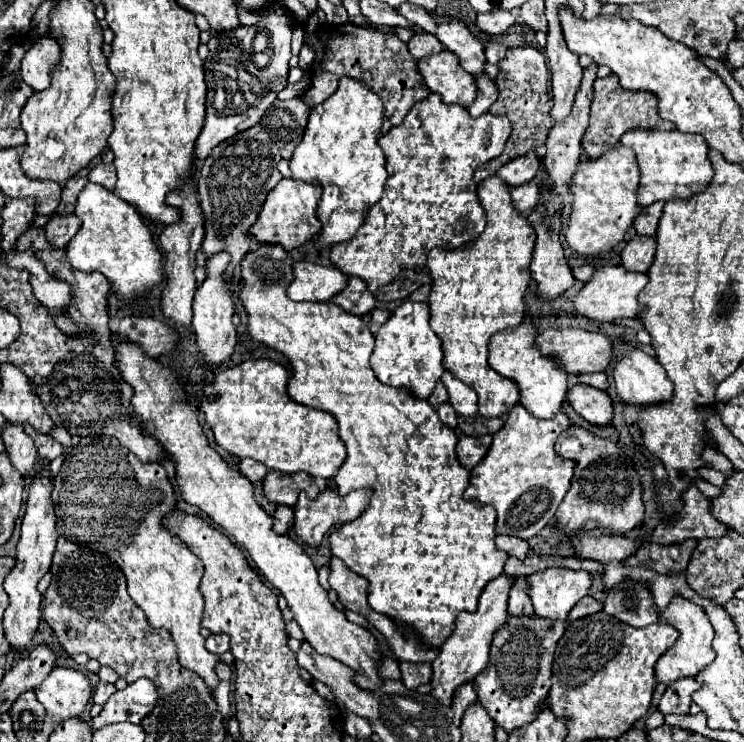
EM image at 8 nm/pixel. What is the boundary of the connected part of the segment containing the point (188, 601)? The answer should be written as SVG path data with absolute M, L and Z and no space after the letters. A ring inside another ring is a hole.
M80 436L70 448L60 474L54 478L52 500L58 516L58 534L74 540L76 544L84 544L88 548L100 550L102 554L108 554L124 572L128 580L128 594L146 612L148 622L152 626L170 630L172 640L178 646L180 664L202 676L206 684L214 688L220 682L214 672L220 660L212 652L206 652L204 638L200 636L204 600L198 592L198 586L204 574L204 566L202 560L196 558L176 534L162 526L162 520L176 508L174 486L168 480L166 470L154 462L140 462L114 436Z

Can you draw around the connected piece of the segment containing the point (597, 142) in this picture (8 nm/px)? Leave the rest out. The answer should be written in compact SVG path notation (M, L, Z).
M614 74L606 78L594 80L594 92L592 92L592 104L590 104L590 126L586 134L582 136L582 148L590 160L600 158L606 150L614 148L622 134L644 128L644 130L674 130L674 124L662 120L656 112L654 96L646 96L646 92L626 92L618 86L618 78Z

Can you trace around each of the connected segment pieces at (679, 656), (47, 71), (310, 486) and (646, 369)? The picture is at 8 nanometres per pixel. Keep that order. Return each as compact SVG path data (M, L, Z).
M676 596L676 598L672 600L672 604L666 608L666 612L662 614L662 620L668 622L670 626L678 628L680 638L678 638L678 642L674 644L674 648L670 648L668 652L664 652L664 654L658 658L658 662L656 662L656 666L654 666L656 680L662 682L662 684L672 684L672 682L676 682L676 680L680 680L680 678L694 678L694 676L698 676L698 674L702 672L702 668L706 668L706 666L714 660L714 656L716 656L714 648L712 648L714 628L712 628L712 624L710 624L708 616L702 612L702 608L694 606L694 602Z
M40 38L22 60L22 78L34 90L42 92L52 82L52 70L60 62L62 48L52 38Z
M268 470L262 486L264 486L264 496L278 506L296 506L300 492L306 492L310 500L314 500L320 492L314 478L304 472L284 474L278 470Z
M634 348L628 354L624 354L620 360L616 360L616 364L614 364L614 384L616 384L618 396L626 404L634 404L634 406L640 406L640 408L652 406L656 402L664 402L672 394L672 382L668 380L660 362L654 356L648 356L646 352L642 352L640 348Z

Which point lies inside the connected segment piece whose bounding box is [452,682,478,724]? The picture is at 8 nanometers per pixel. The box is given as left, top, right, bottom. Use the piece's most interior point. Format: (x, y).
(463, 697)

